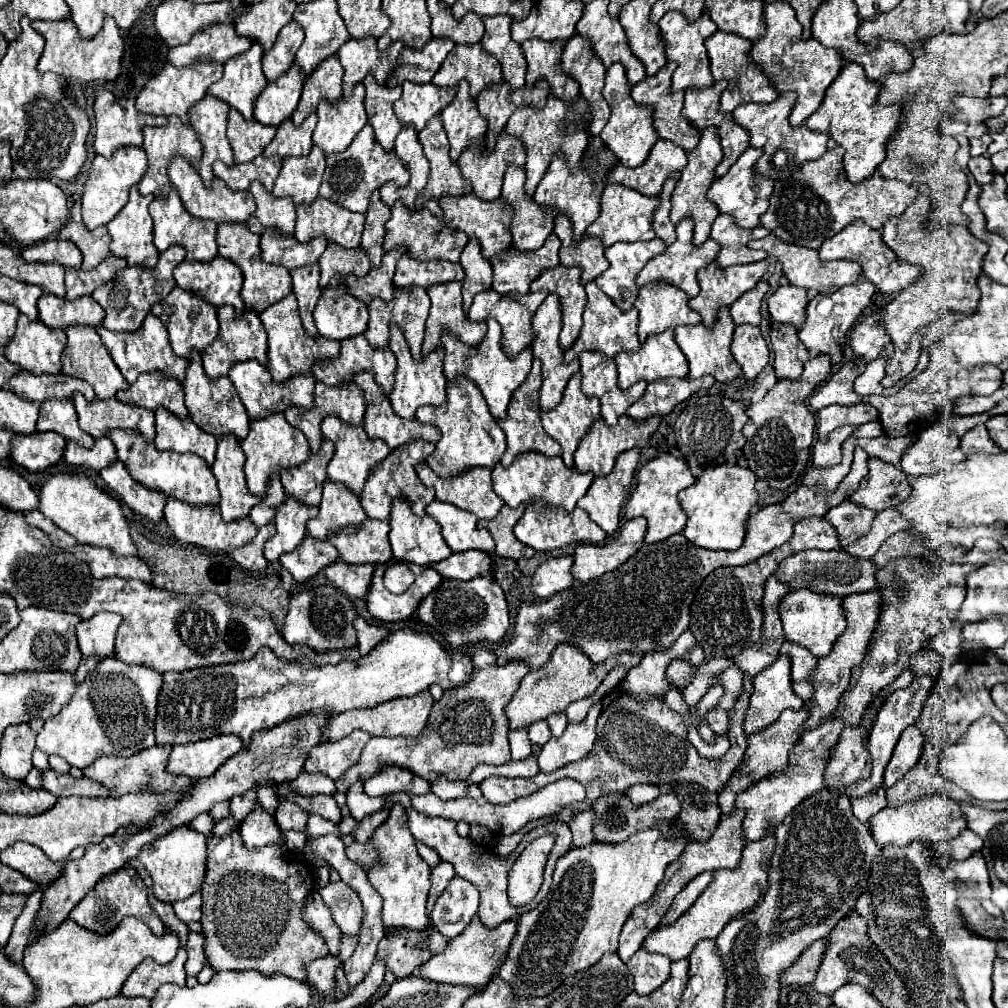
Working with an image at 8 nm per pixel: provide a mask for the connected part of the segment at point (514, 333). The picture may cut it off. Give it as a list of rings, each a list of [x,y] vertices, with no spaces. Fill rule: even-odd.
[[[486,290],[474,298],[468,316],[474,322],[486,322],[488,318],[494,318],[502,326],[502,350],[504,350],[504,354],[508,358],[516,358],[518,352],[522,352],[522,348],[526,348],[528,342],[532,340],[530,318],[534,316],[536,308],[542,304],[542,300],[546,296],[548,296],[546,292],[534,292],[534,294],[530,292],[526,296],[498,296],[498,292],[494,292],[494,290]]]

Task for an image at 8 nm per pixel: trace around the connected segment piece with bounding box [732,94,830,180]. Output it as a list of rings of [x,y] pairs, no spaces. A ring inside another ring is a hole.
[[[784,94],[776,102],[770,102],[770,104],[744,104],[742,108],[738,108],[738,110],[732,112],[734,122],[740,124],[744,130],[748,130],[748,134],[750,134],[750,146],[764,150],[762,158],[756,164],[756,170],[754,170],[756,174],[780,180],[784,176],[790,176],[804,162],[818,160],[828,150],[826,144],[828,144],[830,138],[826,138],[822,132],[810,132],[806,126],[792,128],[788,124],[788,114],[790,114],[790,110],[794,106],[794,100],[796,100],[794,94]],[[776,150],[784,150],[786,156],[788,156],[788,164],[782,170],[776,170],[774,164],[772,164],[772,156],[774,156]]]

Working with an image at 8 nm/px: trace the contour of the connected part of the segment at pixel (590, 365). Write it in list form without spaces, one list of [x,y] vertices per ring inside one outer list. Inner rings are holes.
[[[582,352],[580,360],[582,374],[582,392],[590,398],[600,400],[600,414],[608,426],[614,426],[626,410],[644,396],[646,382],[638,382],[622,392],[616,384],[618,372],[614,360],[606,360],[606,356],[594,356],[594,352]]]

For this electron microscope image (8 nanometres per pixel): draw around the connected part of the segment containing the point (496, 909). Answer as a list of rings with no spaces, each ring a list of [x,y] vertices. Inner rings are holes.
[[[410,808],[410,810],[408,810],[408,824],[410,824],[410,832],[414,834],[416,840],[420,840],[420,842],[424,842],[426,846],[434,848],[434,850],[438,852],[438,856],[440,856],[444,862],[450,862],[450,864],[454,866],[454,870],[456,870],[456,874],[458,874],[460,878],[472,882],[472,884],[480,890],[478,916],[480,916],[480,920],[482,920],[488,928],[498,926],[498,924],[502,924],[502,922],[506,922],[506,920],[518,918],[520,914],[534,910],[534,908],[542,902],[542,898],[548,894],[548,890],[550,890],[550,888],[540,888],[538,896],[536,896],[530,904],[520,906],[520,908],[512,906],[512,904],[508,902],[508,896],[506,896],[506,874],[508,874],[508,868],[514,864],[514,858],[518,858],[520,852],[522,852],[532,840],[544,836],[544,826],[538,826],[538,828],[530,830],[510,856],[498,856],[498,854],[494,854],[492,850],[488,850],[488,848],[476,844],[474,840],[462,838],[462,836],[454,830],[454,822],[452,822],[452,820],[446,820],[446,818],[430,818],[430,816],[424,816],[424,814],[416,812],[414,808]]]

